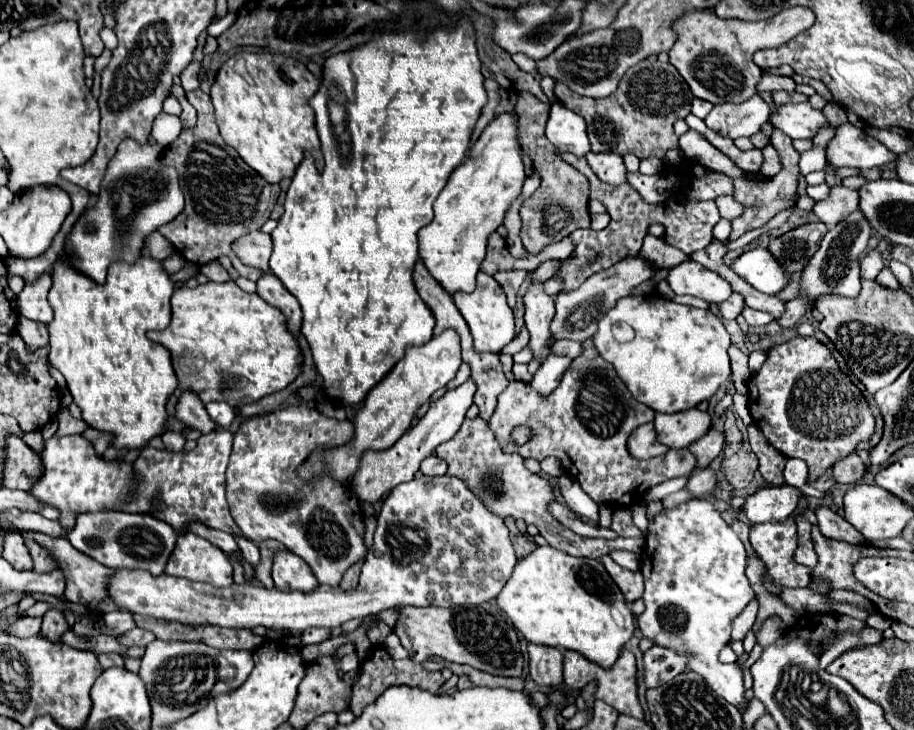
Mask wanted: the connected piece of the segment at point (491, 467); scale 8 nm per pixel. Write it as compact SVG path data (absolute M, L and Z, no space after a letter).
M466 417L460 431L448 443L442 443L436 449L436 455L448 463L448 475L456 475L464 479L464 483L468 483L468 487L472 487L472 491L476 491L476 495L484 499L490 511L494 511L500 517L512 515L514 519L524 519L526 523L534 523L538 531L544 535L544 539L560 551L566 551L574 557L590 557L590 559L600 559L602 555L608 555L614 549L624 549L632 553L644 551L646 545L644 539L622 539L622 537L614 541L592 539L592 537L580 537L570 529L566 529L564 525L560 525L548 513L549 503L555 500L549 481L546 481L542 475L530 473L524 467L524 459L520 455L506 455L502 447L496 443L488 423L480 417L476 419Z

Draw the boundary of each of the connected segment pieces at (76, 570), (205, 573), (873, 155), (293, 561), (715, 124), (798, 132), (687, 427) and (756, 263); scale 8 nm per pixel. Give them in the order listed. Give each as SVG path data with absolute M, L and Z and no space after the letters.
M20 531L20 535L24 539L34 539L36 543L40 543L48 555L58 563L58 569L64 573L66 577L66 591L64 591L64 597L72 603L82 603L82 605L88 605L88 603L98 603L102 599L106 599L106 577L112 573L108 567L104 567L102 563L98 563L96 559L84 555L82 551L74 549L72 543L66 539L66 537L50 537L50 535L44 535L44 533L38 533L38 531Z
M182 533L178 537L164 573L210 583L212 587L232 585L232 565L224 551L192 533Z
M844 123L826 147L826 159L834 167L856 167L860 171L894 161L894 153L884 143L866 135L852 123Z
M278 553L274 557L272 579L280 591L314 591L320 585L310 565L294 553Z
M754 95L740 105L716 105L704 121L713 131L735 140L736 137L750 137L758 133L760 127L768 121L768 115L770 107L762 101L760 95Z
M786 103L772 109L770 123L784 131L792 139L812 139L818 127L826 125L822 111L810 107L810 103Z
M698 407L680 413L654 413L654 427L660 443L672 449L688 447L692 441L702 437L712 425L712 417Z
M762 247L744 251L740 257L732 261L730 269L738 273L754 289L768 295L776 295L788 283L788 275L780 271L780 263L776 263L770 251Z

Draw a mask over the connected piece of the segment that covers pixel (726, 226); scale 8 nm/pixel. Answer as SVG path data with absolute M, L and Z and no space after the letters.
M721 218L713 228L713 237L720 241L727 241L731 230L731 222L725 218Z

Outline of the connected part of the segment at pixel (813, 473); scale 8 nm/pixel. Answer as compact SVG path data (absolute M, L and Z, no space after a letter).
M794 337L786 343L774 345L768 359L748 381L748 407L754 425L784 457L798 457L808 463L808 477L818 479L832 463L856 449L856 443L868 441L874 433L874 417L860 393L860 389L844 375L834 361L830 349L814 337Z

